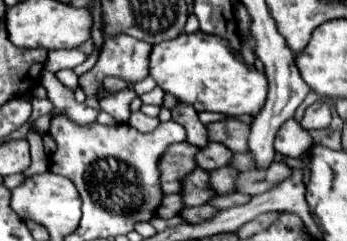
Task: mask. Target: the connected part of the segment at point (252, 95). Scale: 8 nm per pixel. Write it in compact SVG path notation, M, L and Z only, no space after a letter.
M193 32L181 34L173 40L153 46L149 74L159 88L171 92L177 100L191 104L197 112L209 110L229 118L243 114L257 116L267 100L267 76L257 68L243 62L243 58L229 48L229 42L221 36Z

